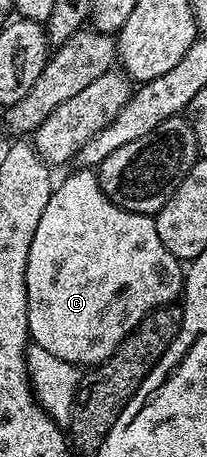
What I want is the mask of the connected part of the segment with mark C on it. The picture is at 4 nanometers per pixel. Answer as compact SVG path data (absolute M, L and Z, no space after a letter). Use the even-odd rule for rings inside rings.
M80 168L75 172L77 174L70 175L61 186L59 183L53 189L50 204L46 204L46 212L42 212L42 220L38 220L38 232L34 232L34 240L30 240L30 252L26 260L28 337L38 348L50 352L50 356L58 360L72 362L78 368L91 368L105 362L150 311L158 309L159 306L171 306L183 295L186 270L181 259L174 257L170 248L162 244L162 239L158 237L155 217L135 214L115 206L100 190L100 179L91 169Z

